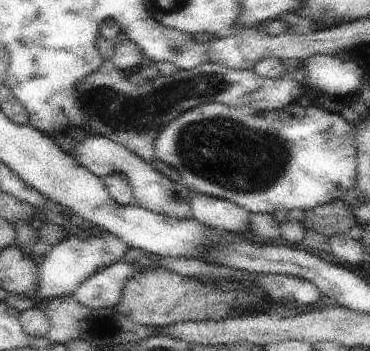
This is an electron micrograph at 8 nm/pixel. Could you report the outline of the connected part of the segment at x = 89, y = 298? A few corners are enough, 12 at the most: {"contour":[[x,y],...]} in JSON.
{"contour":[[117,261],[83,282],[74,295],[92,309],[115,308],[129,277],[156,261]]}

